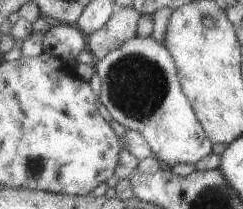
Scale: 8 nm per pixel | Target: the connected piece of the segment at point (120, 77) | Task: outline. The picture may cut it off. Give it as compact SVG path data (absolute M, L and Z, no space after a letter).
M137 34L107 56L94 60L94 72L100 78L99 98L115 125L121 129L136 130L145 136L154 151L154 156L163 166L170 168L181 163L197 164L199 160L211 154L214 142L209 140L197 118L194 106L183 92L175 59L167 45L157 42L151 35L142 37Z

